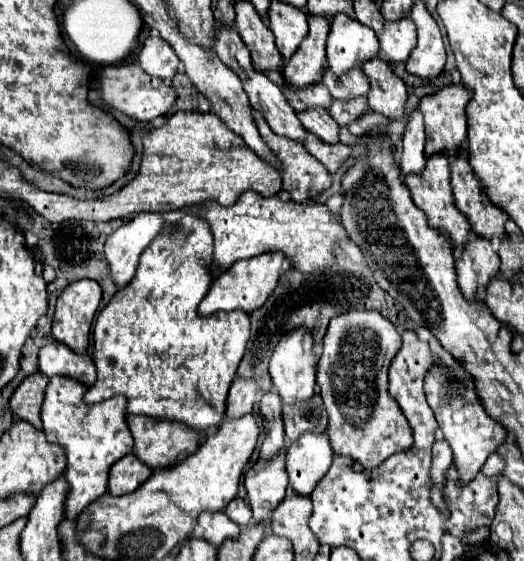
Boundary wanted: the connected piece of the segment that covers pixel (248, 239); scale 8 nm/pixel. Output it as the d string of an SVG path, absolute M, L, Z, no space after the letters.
M249 190L241 194L233 206L221 206L215 200L205 200L203 204L193 204L191 210L197 218L211 226L215 240L213 262L221 270L227 270L241 258L253 258L263 252L283 252L291 262L291 268L303 274L323 272L325 268L335 266L335 246L347 240L339 214L333 214L325 204L283 202L277 196L263 198Z

